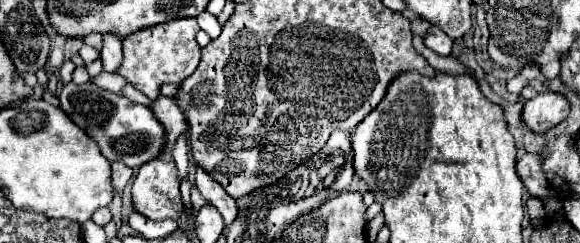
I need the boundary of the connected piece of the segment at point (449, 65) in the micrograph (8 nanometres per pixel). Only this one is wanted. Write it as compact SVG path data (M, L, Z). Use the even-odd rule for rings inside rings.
M413 34L412 43L414 48L417 50L417 52L422 54L434 69L437 69L438 71L447 74L453 74L453 75L469 74L475 76L473 70L463 65L453 56L442 57L436 54L435 52L433 52L432 50L428 49L424 45L423 38L421 36Z

